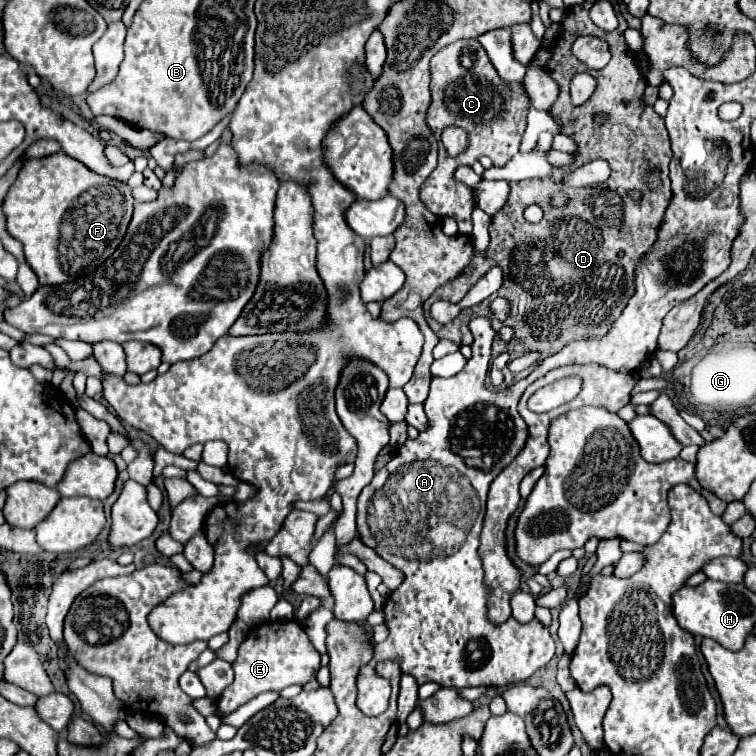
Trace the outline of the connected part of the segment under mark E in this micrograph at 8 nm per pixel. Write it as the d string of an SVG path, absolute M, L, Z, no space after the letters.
M266 622L258 628L254 628L248 638L238 648L238 658L232 664L234 668L234 682L222 692L218 700L220 718L228 716L230 712L238 710L248 700L256 698L262 692L280 692L286 686L292 684L306 684L316 678L316 672L320 670L320 654L312 646L308 634L304 628L294 622Z

